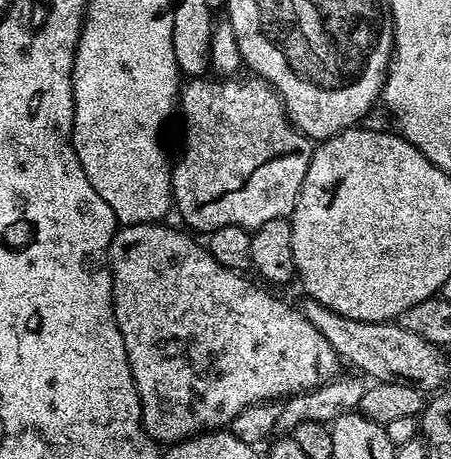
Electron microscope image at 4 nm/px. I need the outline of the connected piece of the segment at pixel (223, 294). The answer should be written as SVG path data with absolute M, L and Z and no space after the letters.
M156 222L154 224L129 224L120 227L116 231L115 237L111 240L111 251L109 253L109 259L111 262L111 280L115 283L115 321L117 326L121 330L121 338L125 342L125 350L127 351L127 357L129 358L129 366L131 367L131 373L135 379L135 385L139 391L139 401L143 407L143 427L146 428L147 433L150 434L151 439L156 442L162 442L162 440L167 440L166 442L178 442L180 440L188 439L192 436L200 435L208 430L219 430L224 426L230 425L233 418L237 418L237 414L241 414L241 410L245 410L245 406L250 404L256 404L262 400L277 400L282 401L284 398L290 398L298 394L298 392L311 392L315 388L319 388L322 384L327 384L330 380L335 379L336 376L340 375L341 372L341 361L339 355L333 350L333 346L329 346L329 342L325 342L325 334L321 334L321 330L317 330L317 326L313 326L313 322L309 322L309 318L305 318L305 314L298 307L295 308L291 304L286 304L283 300L278 300L271 291L266 287L258 288L254 284L256 281L254 279L246 280L246 275L235 272L231 268L226 268L221 266L221 262L217 262L211 257L211 253L207 251L206 247L202 243L199 244L194 240L196 237L194 235L188 234L186 231L178 232L175 228L166 228L166 223Z

